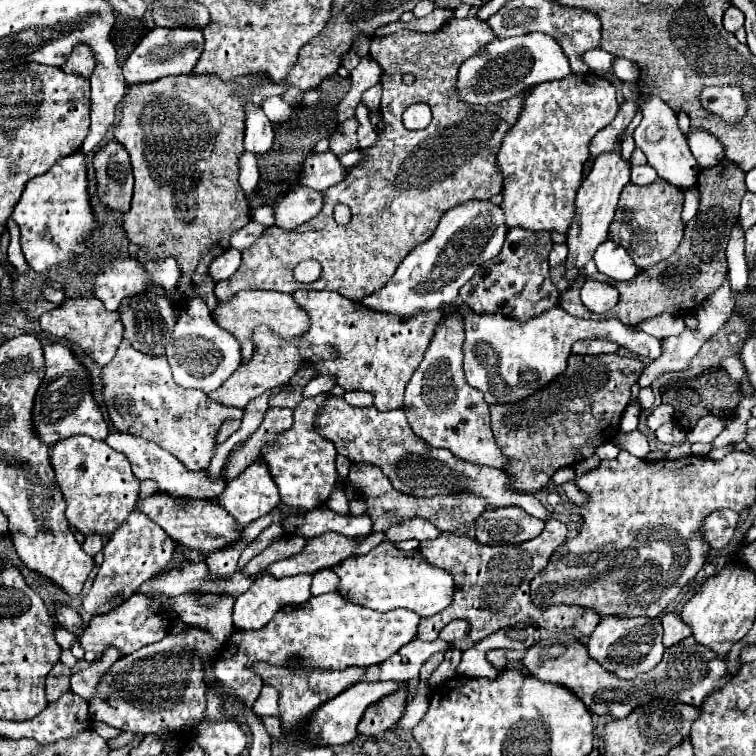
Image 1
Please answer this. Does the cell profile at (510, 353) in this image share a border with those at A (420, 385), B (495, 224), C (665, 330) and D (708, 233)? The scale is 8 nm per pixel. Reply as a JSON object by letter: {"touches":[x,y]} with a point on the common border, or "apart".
{"A":{"touches":[462,357]},"B":{"touches":[447,302]},"C":{"touches":[648,333]},"D":{"touches":[595,319]}}

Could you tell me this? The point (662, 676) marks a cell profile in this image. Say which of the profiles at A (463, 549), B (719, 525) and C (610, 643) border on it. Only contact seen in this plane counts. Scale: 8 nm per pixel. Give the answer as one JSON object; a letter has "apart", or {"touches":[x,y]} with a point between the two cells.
{"A":{"touches":[561,630]},"B":"apart","C":{"touches":[617,676]}}

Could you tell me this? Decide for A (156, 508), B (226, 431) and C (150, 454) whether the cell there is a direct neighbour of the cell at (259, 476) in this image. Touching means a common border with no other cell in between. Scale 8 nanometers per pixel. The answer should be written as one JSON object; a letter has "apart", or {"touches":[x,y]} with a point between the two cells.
{"A":{"touches":[229,513]},"B":"apart","C":{"touches":[223,491]}}

